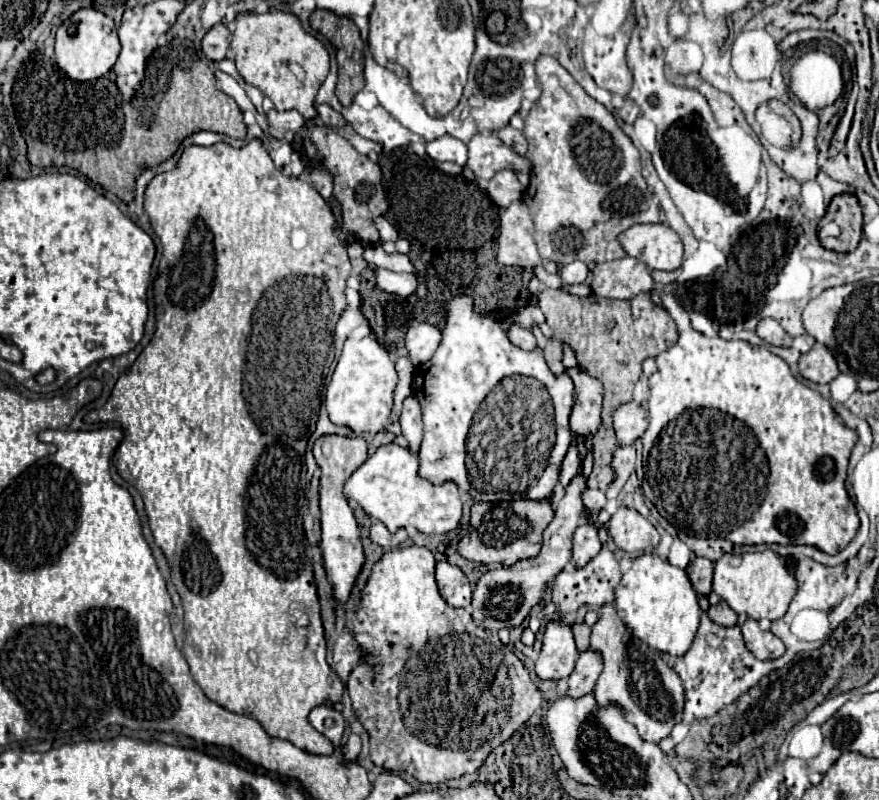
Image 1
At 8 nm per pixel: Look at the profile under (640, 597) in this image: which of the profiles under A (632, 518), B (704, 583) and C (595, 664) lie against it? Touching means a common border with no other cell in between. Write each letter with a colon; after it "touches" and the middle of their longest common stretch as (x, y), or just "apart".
A: touches (646, 552)
B: touches (691, 583)
C: apart

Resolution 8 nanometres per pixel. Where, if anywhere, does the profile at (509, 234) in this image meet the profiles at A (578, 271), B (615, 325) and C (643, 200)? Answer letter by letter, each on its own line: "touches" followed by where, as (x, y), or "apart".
A: touches (561, 278)
B: touches (554, 289)
C: touches (533, 235)

